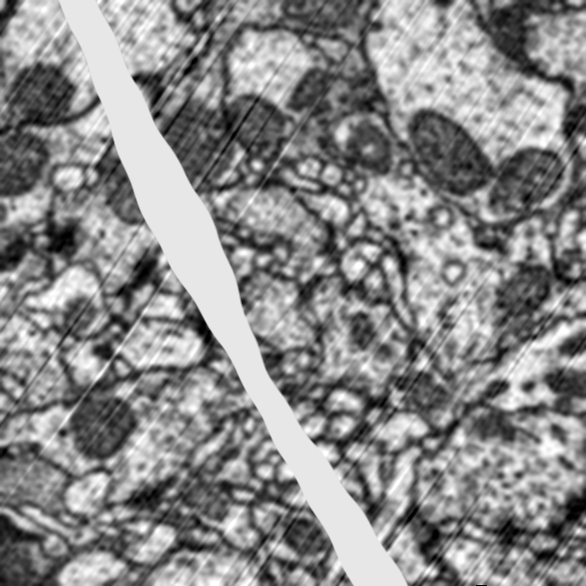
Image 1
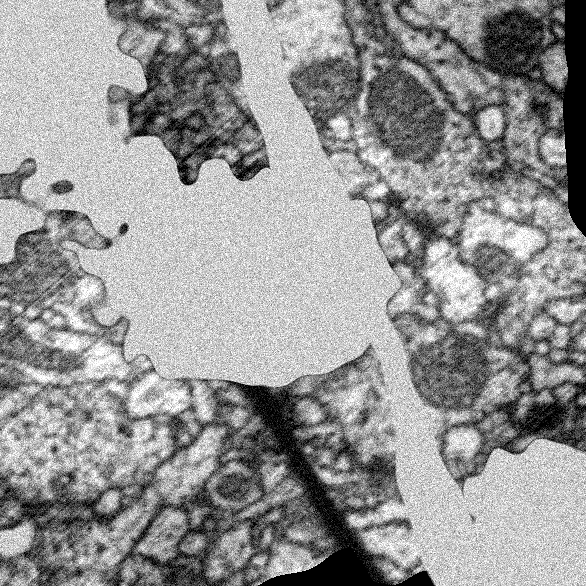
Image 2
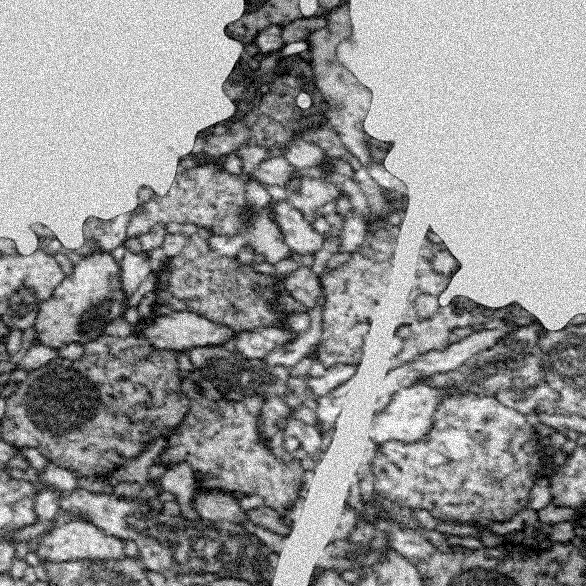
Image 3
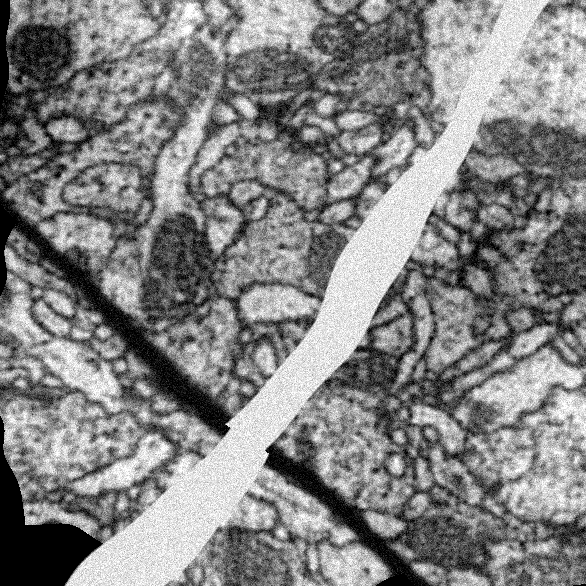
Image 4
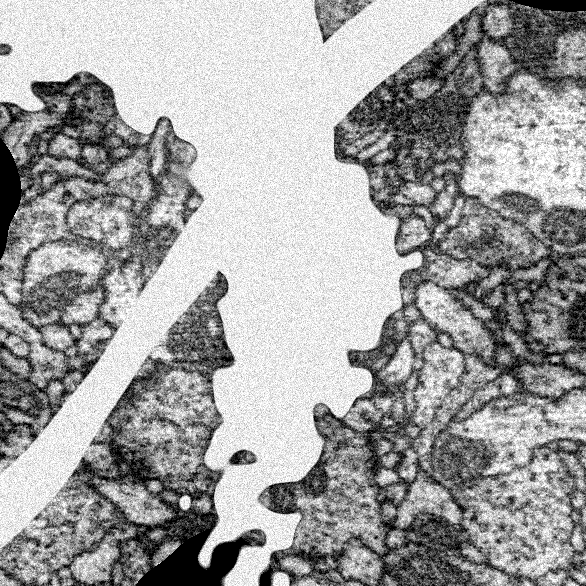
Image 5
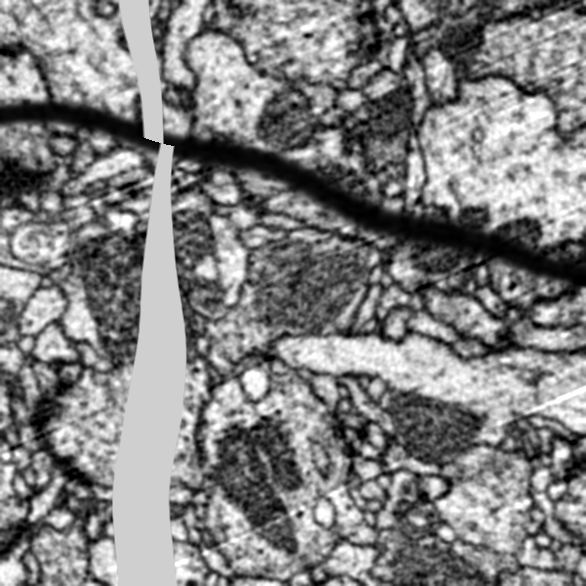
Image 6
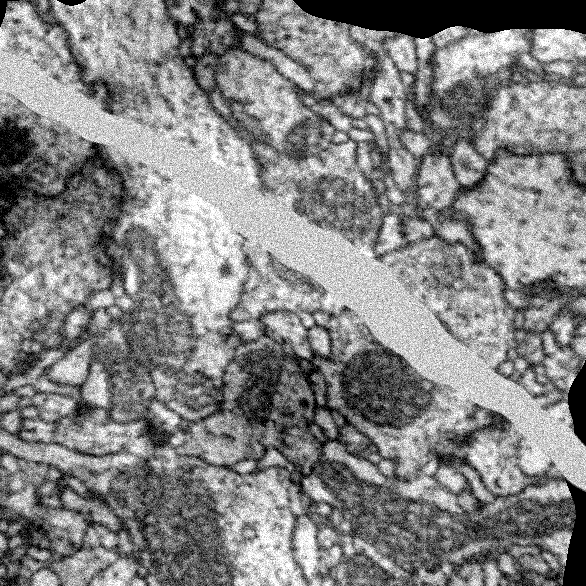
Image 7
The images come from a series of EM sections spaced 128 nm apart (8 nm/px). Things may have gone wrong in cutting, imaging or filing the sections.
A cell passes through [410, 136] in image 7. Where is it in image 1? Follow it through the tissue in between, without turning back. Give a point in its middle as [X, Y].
[337, 50]

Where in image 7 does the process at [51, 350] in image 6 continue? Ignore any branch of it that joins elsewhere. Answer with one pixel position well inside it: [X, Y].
[54, 407]

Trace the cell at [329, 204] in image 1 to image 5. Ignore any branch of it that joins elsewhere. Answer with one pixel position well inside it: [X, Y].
[440, 307]

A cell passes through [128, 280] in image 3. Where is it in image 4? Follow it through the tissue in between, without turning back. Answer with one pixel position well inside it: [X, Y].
[224, 223]

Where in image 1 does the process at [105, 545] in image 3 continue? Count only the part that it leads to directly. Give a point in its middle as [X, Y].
[91, 569]

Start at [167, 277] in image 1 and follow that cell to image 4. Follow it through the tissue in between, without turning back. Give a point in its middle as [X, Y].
[243, 192]

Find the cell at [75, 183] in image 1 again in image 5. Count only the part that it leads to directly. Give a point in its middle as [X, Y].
[61, 147]

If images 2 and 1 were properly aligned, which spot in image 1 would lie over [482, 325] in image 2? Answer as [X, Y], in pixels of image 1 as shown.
[74, 382]

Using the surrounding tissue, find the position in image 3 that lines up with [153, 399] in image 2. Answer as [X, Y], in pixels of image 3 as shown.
[385, 427]

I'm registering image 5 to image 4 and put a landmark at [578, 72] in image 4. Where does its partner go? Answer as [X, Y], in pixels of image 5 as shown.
[584, 147]

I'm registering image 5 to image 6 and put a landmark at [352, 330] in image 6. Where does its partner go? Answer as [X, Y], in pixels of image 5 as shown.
[395, 371]

